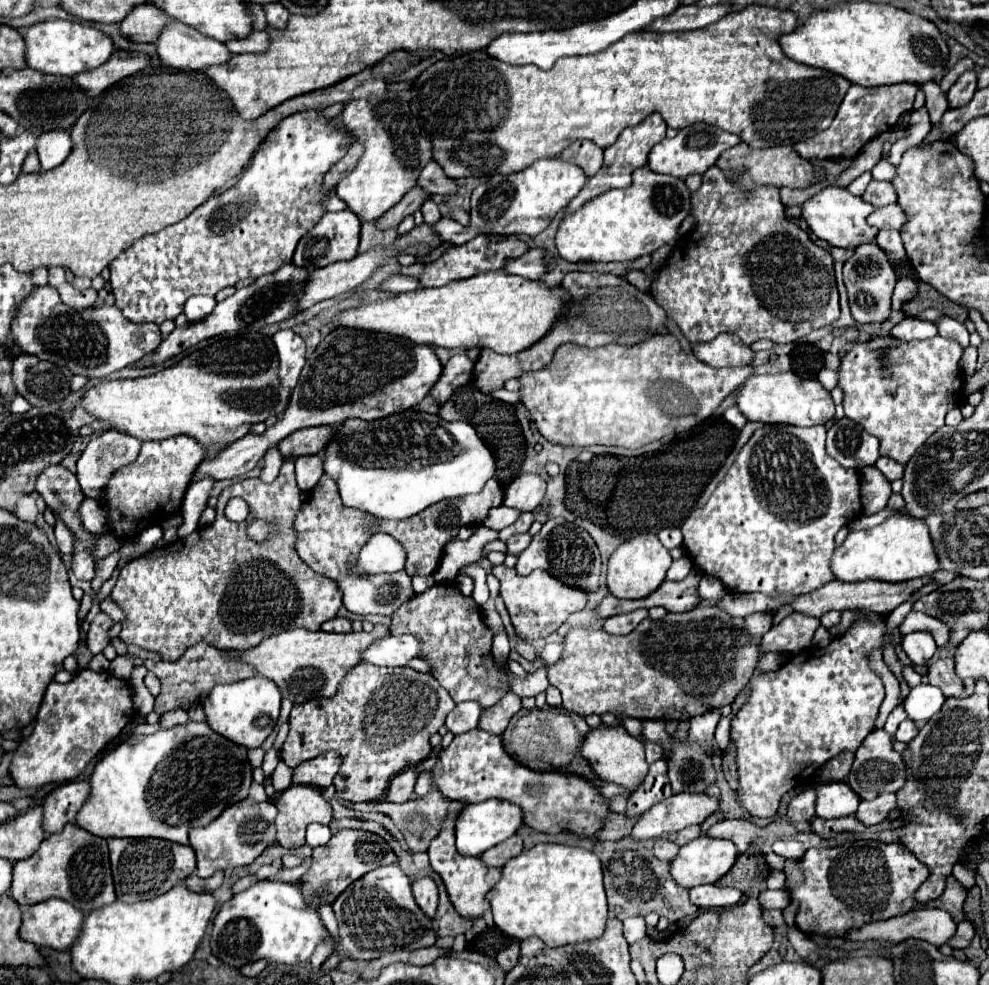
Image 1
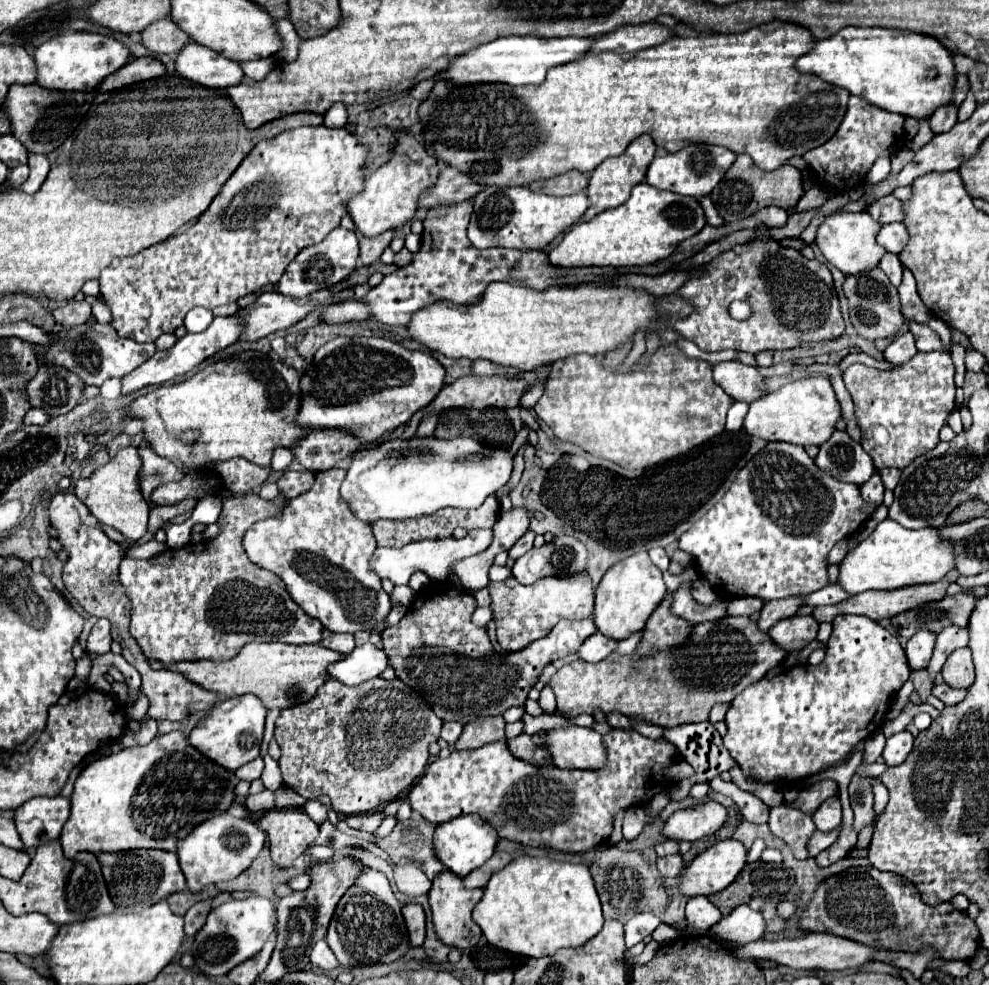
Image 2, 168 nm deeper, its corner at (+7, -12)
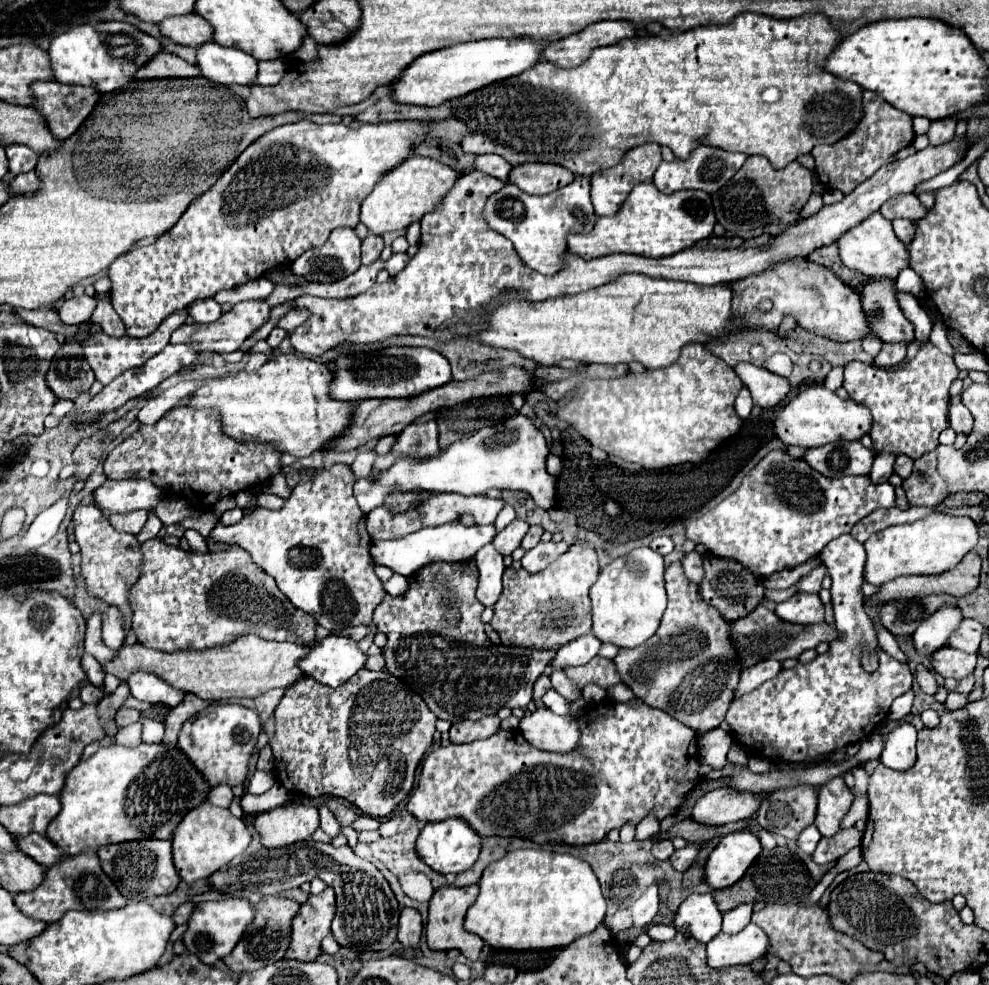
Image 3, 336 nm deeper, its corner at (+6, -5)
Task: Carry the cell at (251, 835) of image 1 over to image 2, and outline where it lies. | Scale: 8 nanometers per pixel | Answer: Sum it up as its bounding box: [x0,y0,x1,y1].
[178,813,266,893]

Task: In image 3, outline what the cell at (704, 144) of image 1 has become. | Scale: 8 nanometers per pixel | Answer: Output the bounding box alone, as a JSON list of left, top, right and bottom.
[653,146,747,194]

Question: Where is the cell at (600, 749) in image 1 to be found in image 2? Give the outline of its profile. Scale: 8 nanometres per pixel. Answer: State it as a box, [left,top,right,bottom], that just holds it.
[534,727,608,771]

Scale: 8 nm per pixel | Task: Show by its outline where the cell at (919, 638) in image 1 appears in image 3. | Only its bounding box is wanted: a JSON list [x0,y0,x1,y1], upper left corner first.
[913,604,963,656]

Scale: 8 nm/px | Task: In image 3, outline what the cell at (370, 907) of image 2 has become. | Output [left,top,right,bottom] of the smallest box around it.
[209,840,401,950]

